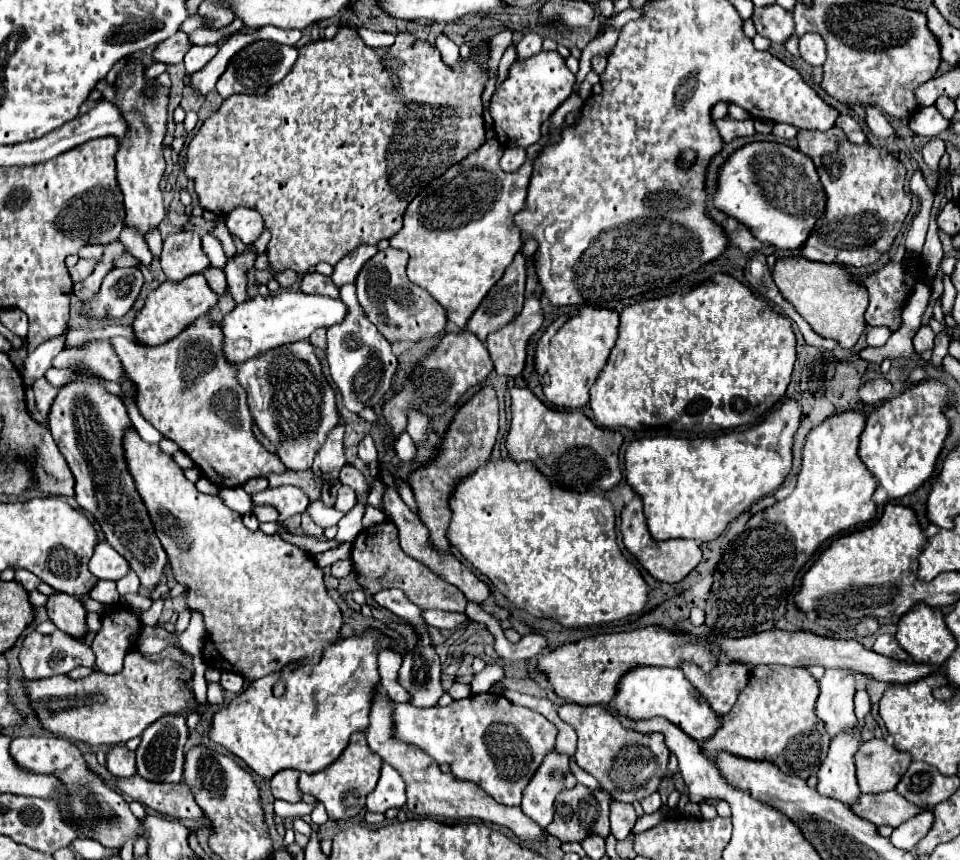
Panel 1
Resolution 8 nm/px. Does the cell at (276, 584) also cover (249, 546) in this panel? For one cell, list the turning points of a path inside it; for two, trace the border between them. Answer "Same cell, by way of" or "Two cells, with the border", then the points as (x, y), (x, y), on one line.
Same cell, by way of (251, 568)

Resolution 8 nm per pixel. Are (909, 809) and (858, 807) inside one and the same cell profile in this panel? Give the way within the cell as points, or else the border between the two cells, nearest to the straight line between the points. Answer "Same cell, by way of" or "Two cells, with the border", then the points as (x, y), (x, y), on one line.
Same cell, by way of (884, 811)

